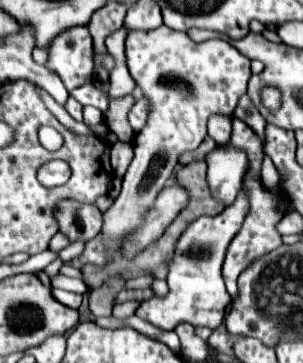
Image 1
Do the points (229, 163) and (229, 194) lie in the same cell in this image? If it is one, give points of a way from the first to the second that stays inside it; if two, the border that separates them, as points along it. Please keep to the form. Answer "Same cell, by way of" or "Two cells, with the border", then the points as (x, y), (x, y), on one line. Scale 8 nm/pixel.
Same cell, by way of (232, 179)

